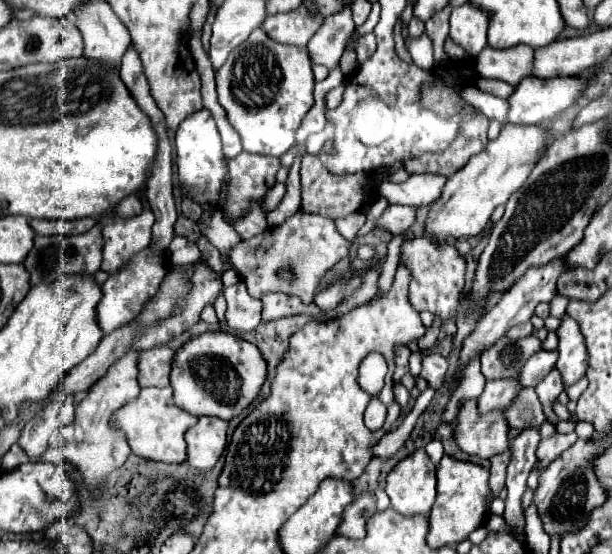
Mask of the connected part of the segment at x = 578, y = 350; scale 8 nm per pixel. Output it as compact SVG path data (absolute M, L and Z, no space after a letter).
M563 314L561 326L557 328L557 338L559 338L559 360L557 368L561 370L565 386L577 382L581 376L585 376L587 370L587 348L585 348L585 338L581 334L579 324Z

